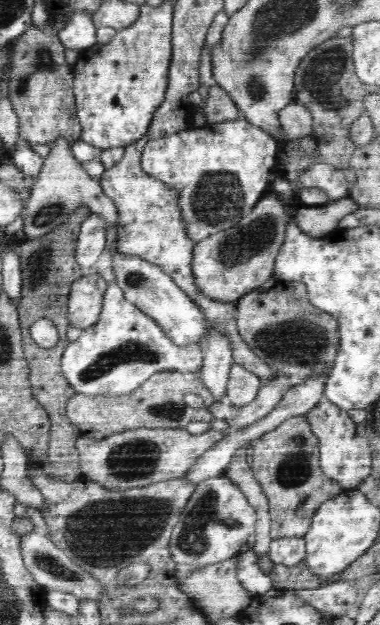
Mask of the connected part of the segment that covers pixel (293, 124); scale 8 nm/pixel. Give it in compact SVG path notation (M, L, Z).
M292 101L279 111L278 119L281 122L281 135L285 139L298 139L312 134L314 117L304 103Z

